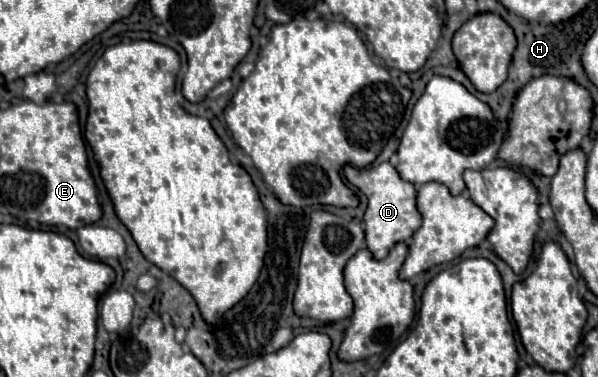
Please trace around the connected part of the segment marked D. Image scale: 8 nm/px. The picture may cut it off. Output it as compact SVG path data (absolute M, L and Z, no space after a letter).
M388 161L366 169L356 169L352 165L346 165L344 177L368 197L368 209L364 213L366 247L370 249L374 259L384 259L396 243L408 241L422 223L420 213L416 209L416 189L412 183L402 181L398 171Z

